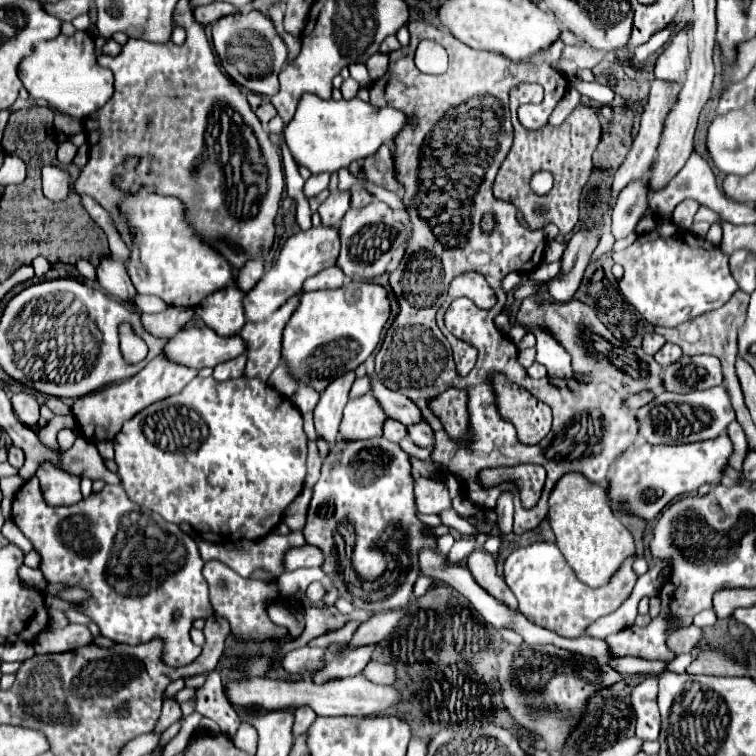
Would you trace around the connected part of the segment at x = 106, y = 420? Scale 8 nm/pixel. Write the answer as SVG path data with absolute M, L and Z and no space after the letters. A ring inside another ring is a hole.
M160 354L154 360L150 360L146 364L146 368L142 372L138 372L136 376L132 376L132 378L128 378L124 382L116 382L112 386L106 386L104 390L92 392L92 394L88 394L84 398L78 398L72 404L74 414L76 414L76 422L82 426L84 438L88 442L112 440L112 438L116 438L116 434L120 432L120 426L128 418L132 418L136 412L144 410L152 402L158 402L158 400L168 398L172 394L178 394L196 374L198 374L198 370L186 368L182 364L176 364L170 358L166 358L164 354Z

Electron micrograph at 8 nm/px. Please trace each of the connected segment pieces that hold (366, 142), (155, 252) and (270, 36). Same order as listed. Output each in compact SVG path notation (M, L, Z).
M304 94L292 122L284 128L284 136L294 160L312 174L338 172L356 160L376 154L382 144L394 140L402 132L406 122L408 118L400 110L376 108L360 98L336 102Z
M136 194L136 198L128 198L128 214L132 214L136 234L126 268L136 292L160 296L170 306L196 306L214 290L228 286L232 266L216 250L194 238L194 230L184 222L184 206L176 198Z
M248 10L248 12L236 12L228 18L222 18L220 22L212 24L212 42L216 48L216 54L224 66L224 70L230 74L230 78L262 96L272 96L278 90L278 72L286 64L288 50L276 32L270 18L260 10Z

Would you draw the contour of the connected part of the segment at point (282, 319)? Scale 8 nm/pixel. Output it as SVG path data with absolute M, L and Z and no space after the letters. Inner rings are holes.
M302 292L284 302L272 316L260 322L246 322L242 328L242 338L248 342L248 364L244 376L268 380L272 370L280 364L282 352L282 332L296 306L300 304Z

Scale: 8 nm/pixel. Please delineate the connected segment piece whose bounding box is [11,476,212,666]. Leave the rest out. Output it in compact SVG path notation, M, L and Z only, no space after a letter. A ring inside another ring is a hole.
M36 476L24 482L20 492L14 496L11 514L16 526L32 540L34 550L40 552L40 570L48 582L62 582L70 588L78 586L92 592L92 598L80 604L84 614L98 624L102 636L122 644L144 644L152 638L162 638L164 662L170 666L184 666L200 656L202 648L190 640L190 624L198 616L212 614L208 582L204 582L202 576L204 560L200 558L196 540L182 532L178 524L170 524L160 514L138 506L120 486L116 486L116 490L112 486L104 486L102 492L90 494L74 506L50 506L42 498ZM174 612L180 612L182 616L176 622L172 620Z

